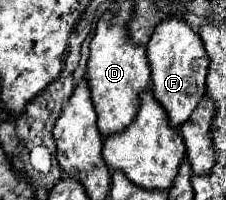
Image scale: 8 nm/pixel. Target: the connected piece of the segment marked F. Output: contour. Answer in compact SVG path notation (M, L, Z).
M168 18L160 22L146 44L146 54L152 70L152 94L160 102L160 106L168 114L168 122L172 128L180 128L198 102L206 94L206 70L208 70L208 54L202 46L202 40L192 28L180 18Z

